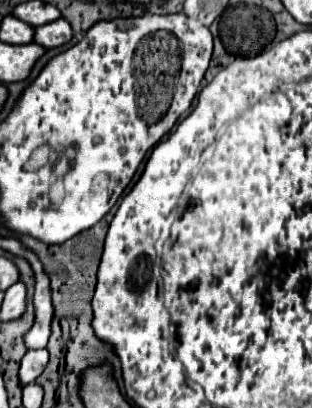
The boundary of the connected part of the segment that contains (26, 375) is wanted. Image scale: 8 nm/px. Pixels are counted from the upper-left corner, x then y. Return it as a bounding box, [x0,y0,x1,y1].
[18,348,48,386]

